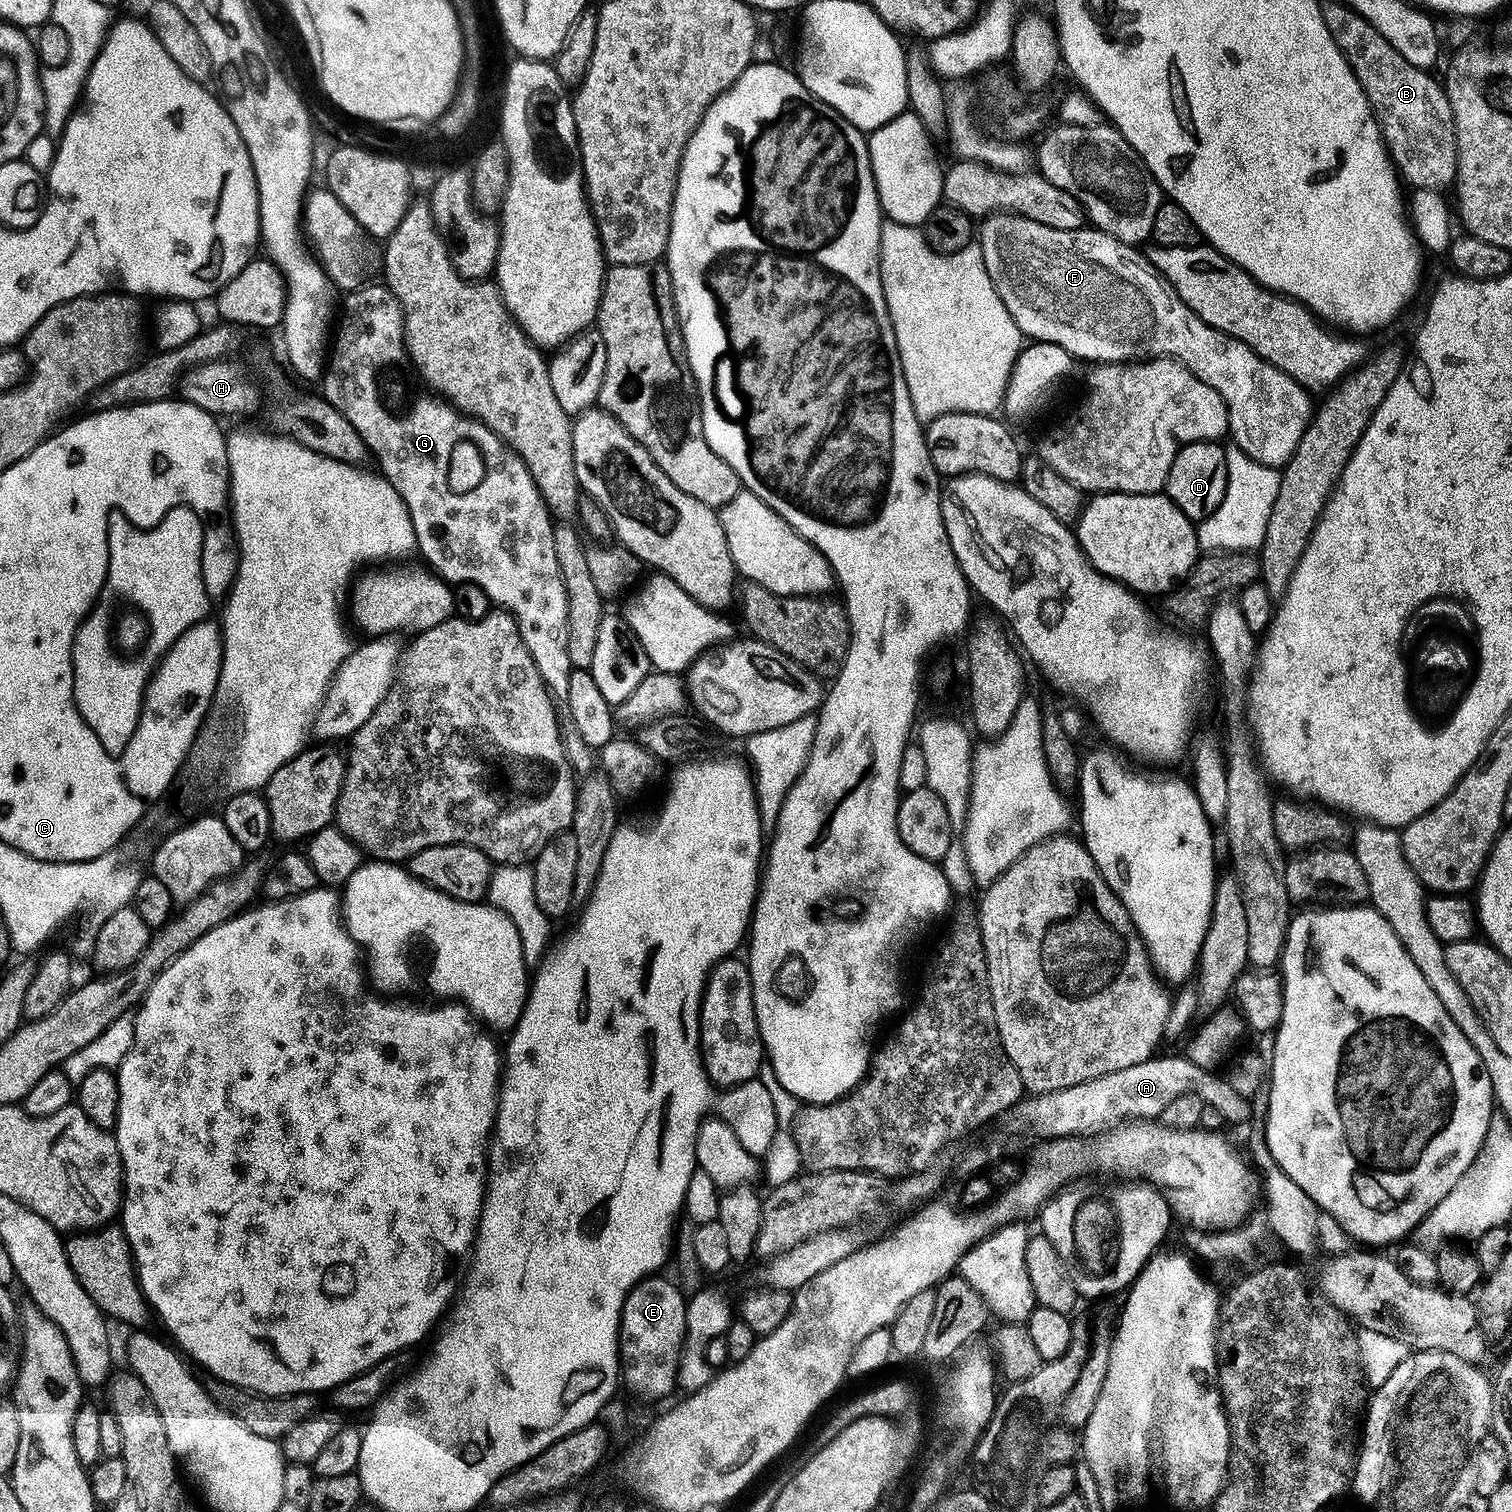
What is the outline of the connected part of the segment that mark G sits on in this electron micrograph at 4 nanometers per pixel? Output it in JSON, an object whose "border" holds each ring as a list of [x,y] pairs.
{"border":[[[377,282],[365,283],[363,286],[349,291],[343,297],[342,307],[338,312],[338,323],[335,325],[334,339],[330,344],[330,355],[326,360],[326,367],[322,377],[322,395],[324,399],[334,406],[358,430],[358,434],[366,442],[369,453],[380,463],[379,471],[385,480],[398,490],[402,502],[408,508],[410,522],[414,522],[414,534],[416,535],[416,552],[424,555],[423,563],[437,576],[447,580],[449,585],[473,584],[482,586],[486,590],[489,601],[497,609],[511,612],[516,617],[516,625],[522,634],[522,642],[528,650],[530,656],[534,658],[534,664],[538,666],[538,674],[542,674],[544,684],[548,691],[552,693],[557,701],[563,702],[566,698],[566,685],[570,683],[570,674],[572,673],[572,663],[570,654],[566,651],[566,586],[562,582],[562,570],[558,570],[558,554],[554,554],[554,520],[548,510],[548,505],[540,496],[538,486],[526,470],[526,462],[521,458],[513,448],[501,440],[498,434],[494,434],[481,420],[474,420],[470,416],[465,416],[458,409],[452,407],[447,400],[425,390],[423,387],[416,388],[417,381],[408,377],[408,371],[413,371],[414,365],[408,358],[408,352],[404,348],[404,315],[400,309],[399,302],[394,298],[394,294],[383,283]]]}

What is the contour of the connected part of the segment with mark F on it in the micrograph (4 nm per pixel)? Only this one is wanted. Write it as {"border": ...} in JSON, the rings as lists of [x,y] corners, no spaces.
{"border":[[[993,212],[983,217],[978,243],[986,262],[986,274],[998,290],[1010,318],[1029,341],[1062,346],[1077,361],[1097,364],[1127,364],[1153,358],[1176,360],[1191,370],[1210,390],[1218,390],[1228,411],[1230,440],[1254,462],[1283,469],[1295,452],[1308,424],[1312,423],[1314,401],[1307,388],[1278,366],[1266,362],[1246,342],[1211,328],[1176,291],[1162,279],[1143,251],[1123,244],[1099,228],[1054,230],[1025,216]]]}

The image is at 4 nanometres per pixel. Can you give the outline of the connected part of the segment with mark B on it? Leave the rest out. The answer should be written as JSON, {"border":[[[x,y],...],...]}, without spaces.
{"border":[[[1346,3],[1323,5],[1326,30],[1330,30],[1332,41],[1342,50],[1354,78],[1362,86],[1366,98],[1372,107],[1372,113],[1376,115],[1376,121],[1380,127],[1380,136],[1384,139],[1384,145],[1388,147],[1388,157],[1396,165],[1396,171],[1409,189],[1438,188],[1448,190],[1453,187],[1456,178],[1456,131],[1454,130],[1454,114],[1450,110],[1448,96],[1444,93],[1444,85],[1436,80],[1431,71],[1424,71],[1418,66],[1412,66],[1410,62],[1398,54],[1386,38],[1378,34],[1378,31],[1370,26],[1366,19],[1360,17],[1354,9]]]}

